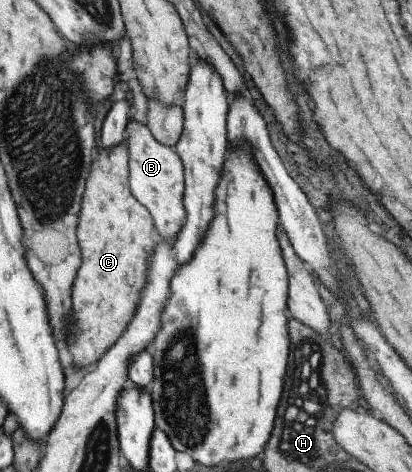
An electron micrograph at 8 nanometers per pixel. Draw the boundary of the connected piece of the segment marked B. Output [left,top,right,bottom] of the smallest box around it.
[124,117,186,247]

